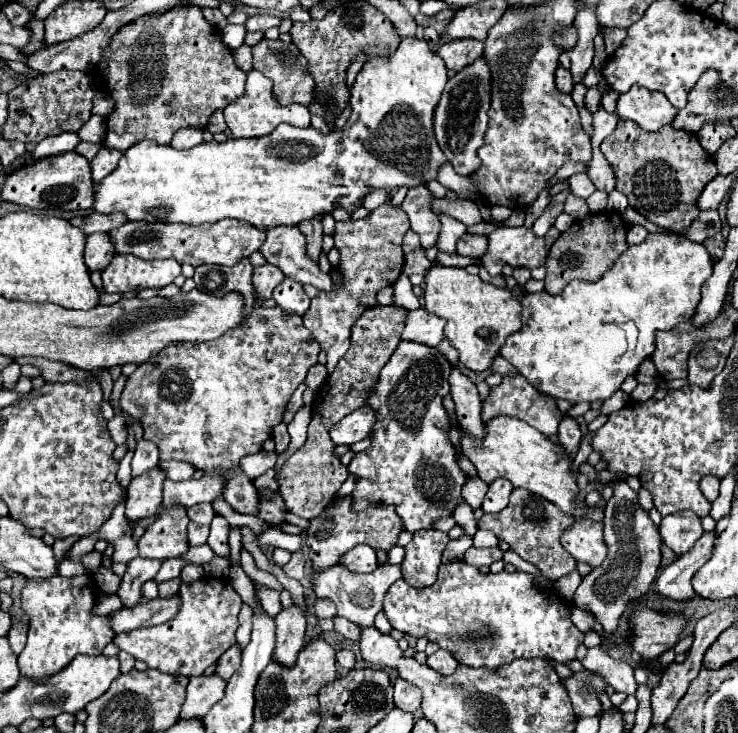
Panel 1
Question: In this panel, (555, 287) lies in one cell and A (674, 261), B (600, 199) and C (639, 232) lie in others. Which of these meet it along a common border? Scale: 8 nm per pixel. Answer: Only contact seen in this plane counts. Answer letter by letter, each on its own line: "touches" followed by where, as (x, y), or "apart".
A: touches (584, 279)
B: touches (599, 212)
C: touches (626, 236)

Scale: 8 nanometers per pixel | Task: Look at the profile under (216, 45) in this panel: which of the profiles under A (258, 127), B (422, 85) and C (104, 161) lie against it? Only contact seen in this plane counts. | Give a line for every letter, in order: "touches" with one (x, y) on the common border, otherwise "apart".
A: touches (241, 96)
B: touches (146, 139)
C: touches (113, 149)

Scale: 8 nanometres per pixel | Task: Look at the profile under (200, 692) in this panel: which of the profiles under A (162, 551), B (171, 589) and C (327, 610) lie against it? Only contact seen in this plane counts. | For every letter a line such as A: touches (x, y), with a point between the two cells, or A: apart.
A: apart
B: apart
C: apart

